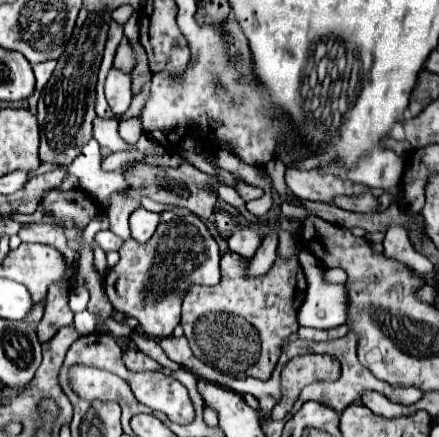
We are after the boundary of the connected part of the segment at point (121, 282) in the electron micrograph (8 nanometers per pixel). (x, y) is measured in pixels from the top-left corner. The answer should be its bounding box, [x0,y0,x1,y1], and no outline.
[112,214,220,338]

